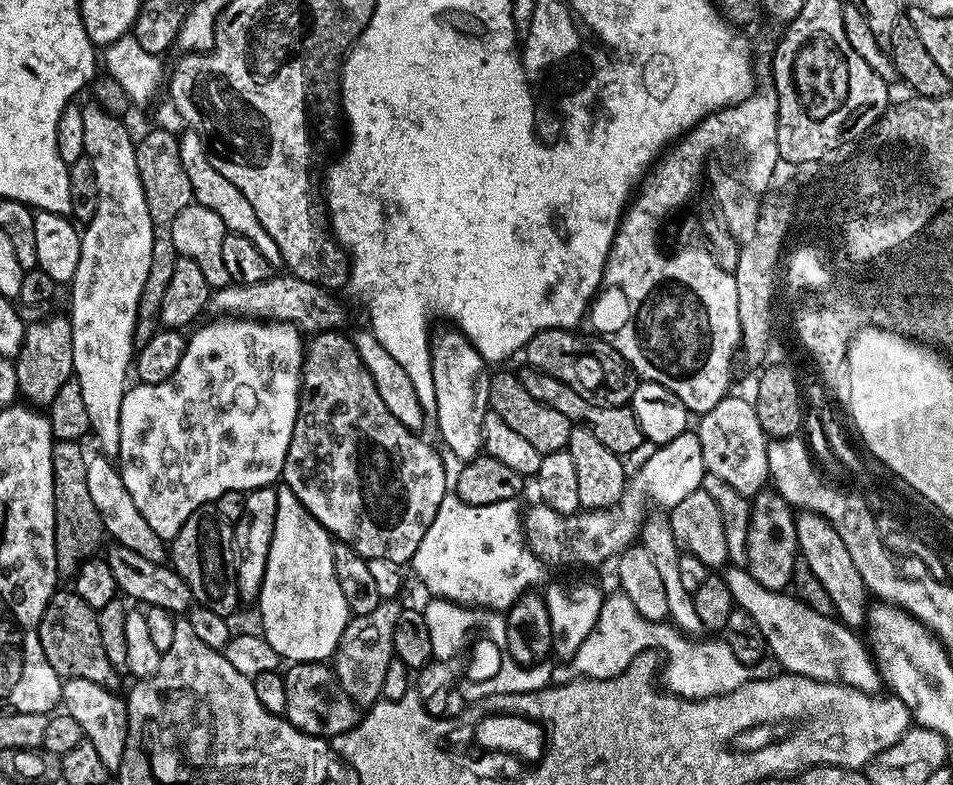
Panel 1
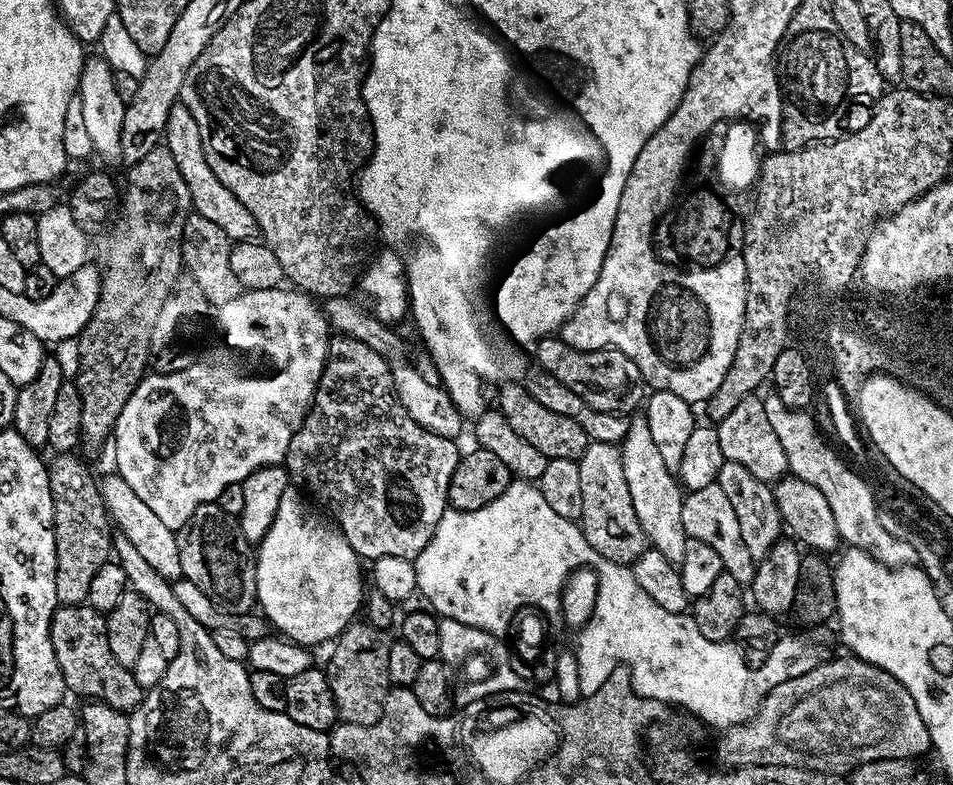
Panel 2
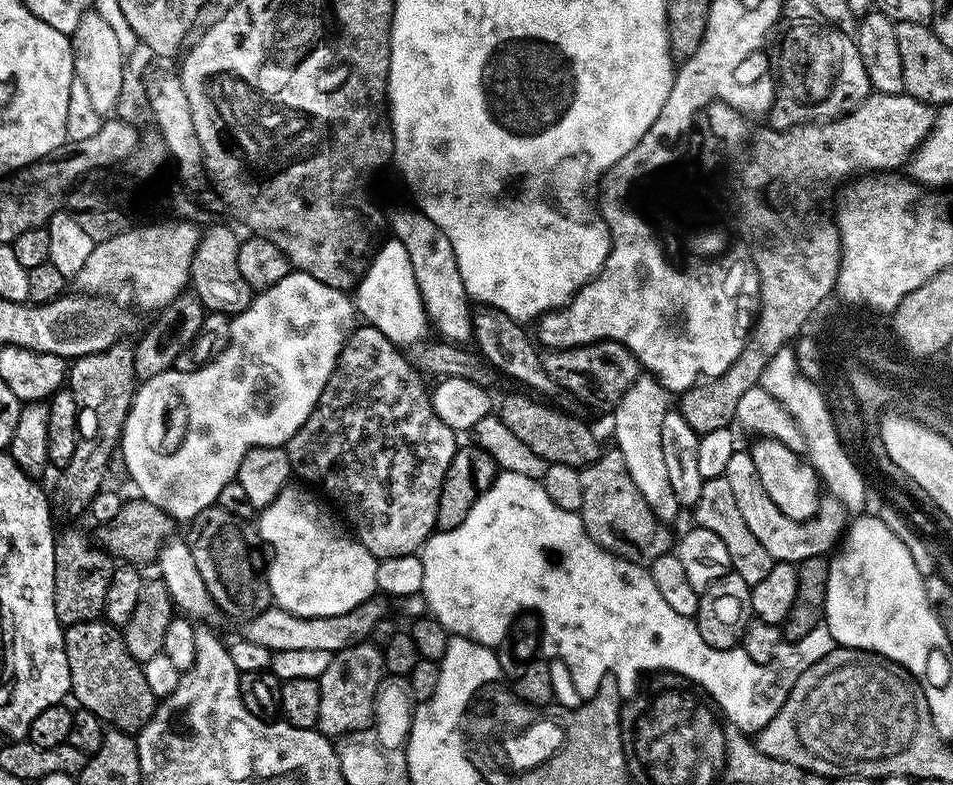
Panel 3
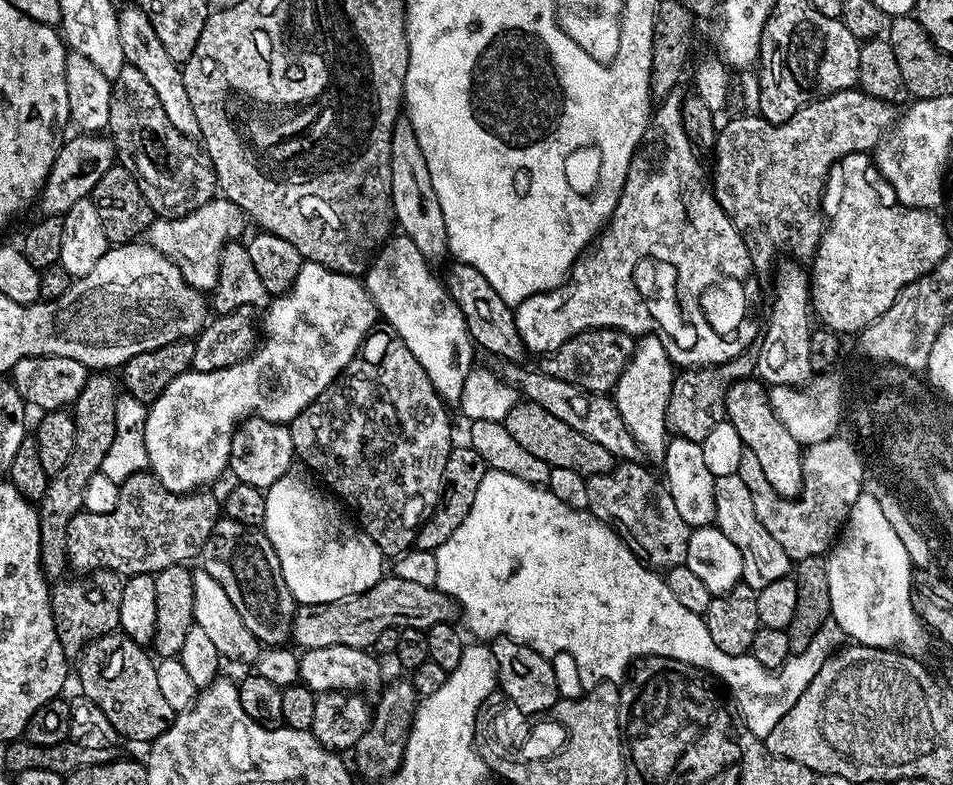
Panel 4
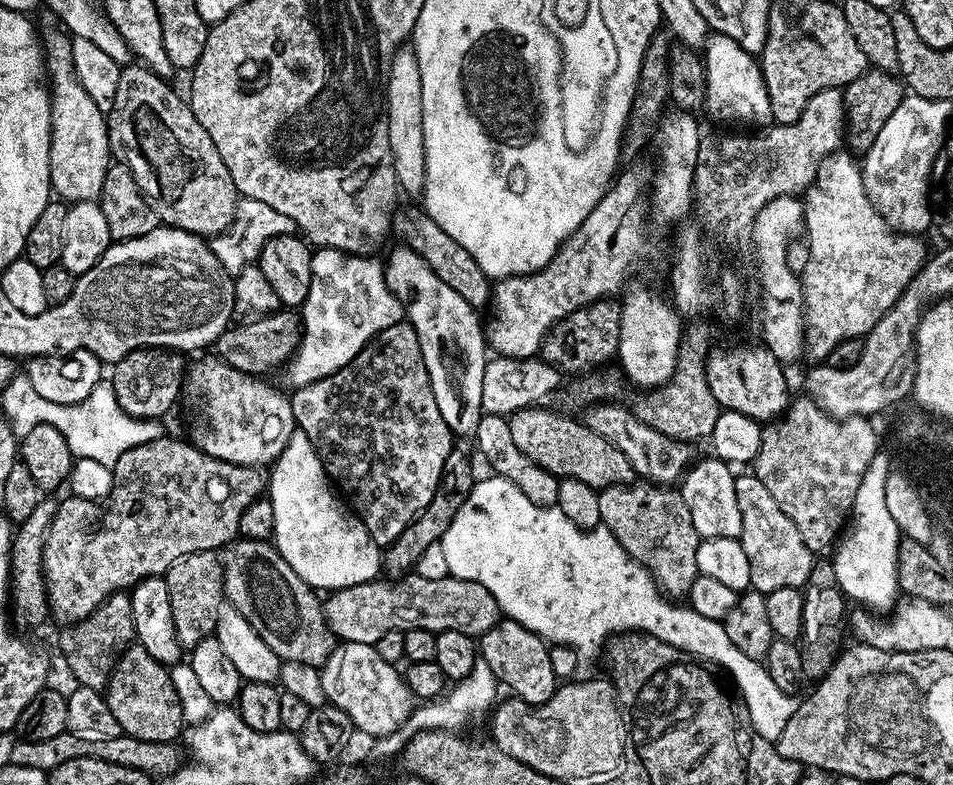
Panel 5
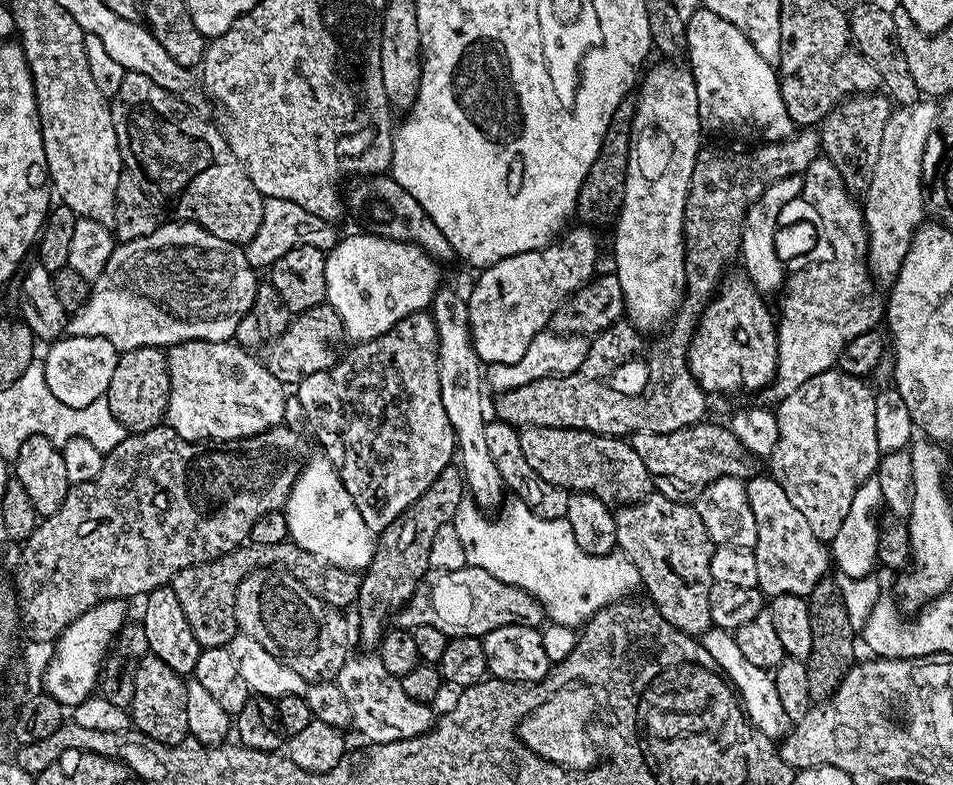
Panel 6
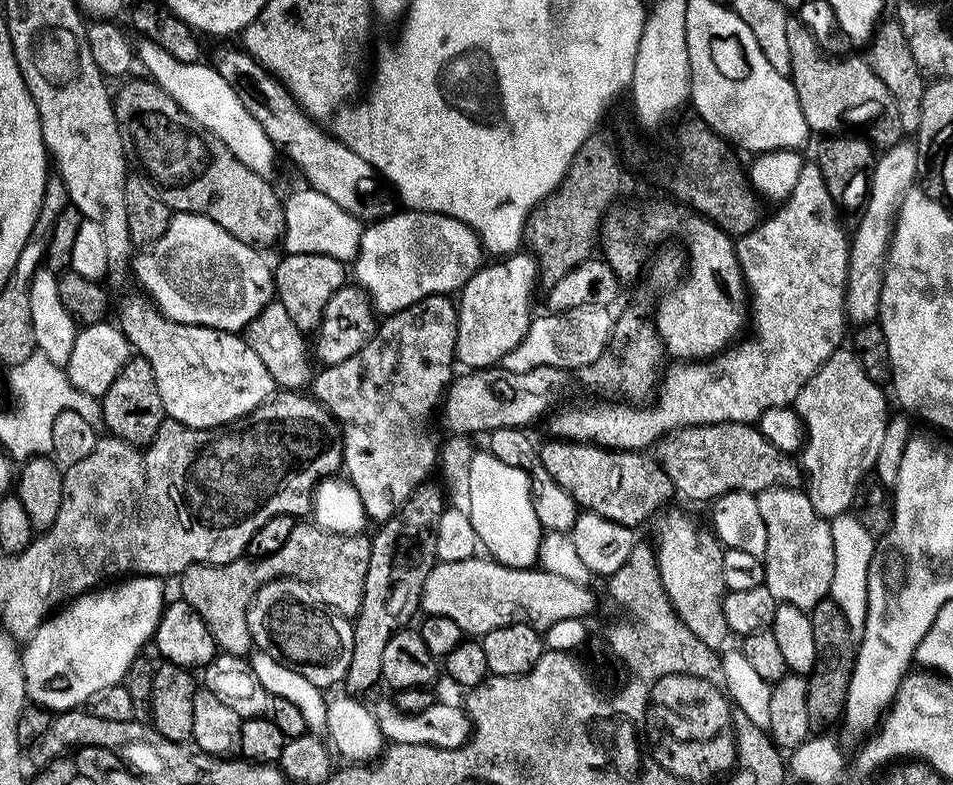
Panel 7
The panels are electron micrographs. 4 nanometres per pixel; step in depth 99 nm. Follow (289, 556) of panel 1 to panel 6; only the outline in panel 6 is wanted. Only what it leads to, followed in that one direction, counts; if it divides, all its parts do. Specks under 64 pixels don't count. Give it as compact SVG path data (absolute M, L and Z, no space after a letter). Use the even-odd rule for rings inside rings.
M317 454L309 464L307 461L301 467L300 477L294 482L288 495L288 502L282 511L284 517L288 519L288 534L291 543L314 554L326 564L353 570L367 568L376 549L374 533L366 526L366 522L362 522L362 514L358 514L358 506L354 506L354 498L350 498L350 490L346 490L346 486L342 486L342 478L336 472L336 467L328 461L327 456Z

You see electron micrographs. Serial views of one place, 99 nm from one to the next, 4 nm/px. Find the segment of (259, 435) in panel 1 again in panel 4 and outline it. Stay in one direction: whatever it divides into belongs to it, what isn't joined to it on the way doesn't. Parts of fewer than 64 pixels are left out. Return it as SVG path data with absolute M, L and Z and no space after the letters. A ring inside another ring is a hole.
M305 260L291 290L283 296L275 297L263 316L263 340L252 355L222 370L184 372L174 378L166 390L162 390L158 399L151 401L144 426L147 467L167 492L195 493L203 489L200 488L203 484L214 483L226 472L228 458L232 454L232 435L245 418L260 416L275 424L287 425L301 410L310 406L318 394L322 394L335 382L360 351L364 337L373 331L377 323L375 320L378 320L376 304L367 287L357 277L335 272L328 265L313 260Z

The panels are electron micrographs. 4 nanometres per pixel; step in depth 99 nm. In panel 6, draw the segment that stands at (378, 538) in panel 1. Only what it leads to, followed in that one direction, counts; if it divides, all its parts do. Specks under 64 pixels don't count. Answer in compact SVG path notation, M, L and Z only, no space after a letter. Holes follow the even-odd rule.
M431 311L411 312L406 318L398 321L393 328L386 330L378 338L361 343L359 346L352 346L345 356L341 355L336 363L328 370L318 370L310 374L300 384L295 385L294 392L300 399L300 408L304 411L304 416L308 419L308 424L312 427L312 432L316 435L316 440L321 444L323 455L336 467L336 472L342 478L342 486L350 490L350 498L354 498L354 506L358 506L358 514L362 514L362 522L374 534L382 533L394 518L398 518L410 507L415 500L422 498L426 494L426 486L446 470L446 466L453 463L457 455L456 435L450 426L450 418L446 418L446 406L442 406L442 386L440 385L440 355L438 354L438 330L432 317Z

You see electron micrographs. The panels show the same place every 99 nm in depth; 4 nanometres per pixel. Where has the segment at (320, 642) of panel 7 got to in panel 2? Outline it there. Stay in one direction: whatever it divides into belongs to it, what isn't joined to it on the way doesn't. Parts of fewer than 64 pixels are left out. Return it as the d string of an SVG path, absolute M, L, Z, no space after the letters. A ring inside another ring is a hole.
M216 502L200 505L179 530L176 541L179 575L194 582L212 604L232 616L243 616L257 607L254 548L242 534L237 517L226 514Z

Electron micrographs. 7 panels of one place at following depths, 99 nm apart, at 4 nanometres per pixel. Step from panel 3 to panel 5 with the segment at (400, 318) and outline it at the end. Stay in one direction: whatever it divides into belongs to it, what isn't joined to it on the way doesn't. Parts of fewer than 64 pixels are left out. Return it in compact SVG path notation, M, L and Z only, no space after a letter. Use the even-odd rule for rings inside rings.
M396 246L396 249L389 254L388 260L386 259L386 267L384 270L384 277L388 283L388 287L393 292L399 294L401 297L407 298L407 296L413 296L412 305L407 305L406 308L406 320L407 323L412 325L412 329L418 334L418 342L422 346L422 358L426 362L426 374L430 378L430 390L434 390L434 402L438 402L438 414L442 414L442 422L446 422L448 429L452 431L453 437L460 438L460 436L468 436L468 438L475 437L476 427L480 421L481 415L484 412L482 406L482 374L484 373L484 367L488 364L489 357L484 356L484 348L486 352L486 328L478 317L477 309L470 306L470 302L466 302L466 298L462 298L462 294L458 294L458 290L450 290L450 286L446 286L446 282L442 282L442 278L438 278L438 274L434 274L434 270L430 270L428 263L421 258L418 254L414 254L414 250L403 246Z

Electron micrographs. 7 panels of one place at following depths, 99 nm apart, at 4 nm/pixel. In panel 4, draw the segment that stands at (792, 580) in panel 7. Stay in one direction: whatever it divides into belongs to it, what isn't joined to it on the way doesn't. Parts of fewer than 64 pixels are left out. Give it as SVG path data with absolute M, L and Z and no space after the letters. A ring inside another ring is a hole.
M737 474L735 476L718 476L714 486L714 502L716 503L716 518L714 524L720 528L742 554L743 583L749 584L749 589L759 590L770 586L770 582L778 582L782 577L789 575L794 561L788 551L762 526L762 522L756 516L754 502L746 482Z

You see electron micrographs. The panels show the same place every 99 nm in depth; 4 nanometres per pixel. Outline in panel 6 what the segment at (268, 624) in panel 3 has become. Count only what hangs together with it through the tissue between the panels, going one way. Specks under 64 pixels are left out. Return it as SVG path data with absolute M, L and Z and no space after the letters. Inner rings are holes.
M463 567L453 572L429 572L422 578L418 590L406 606L394 617L401 629L413 630L418 626L434 626L446 637L477 636L483 638L498 626L511 624L531 624L540 626L545 623L546 613L539 600L529 592L508 585L494 574L486 574L481 568Z

